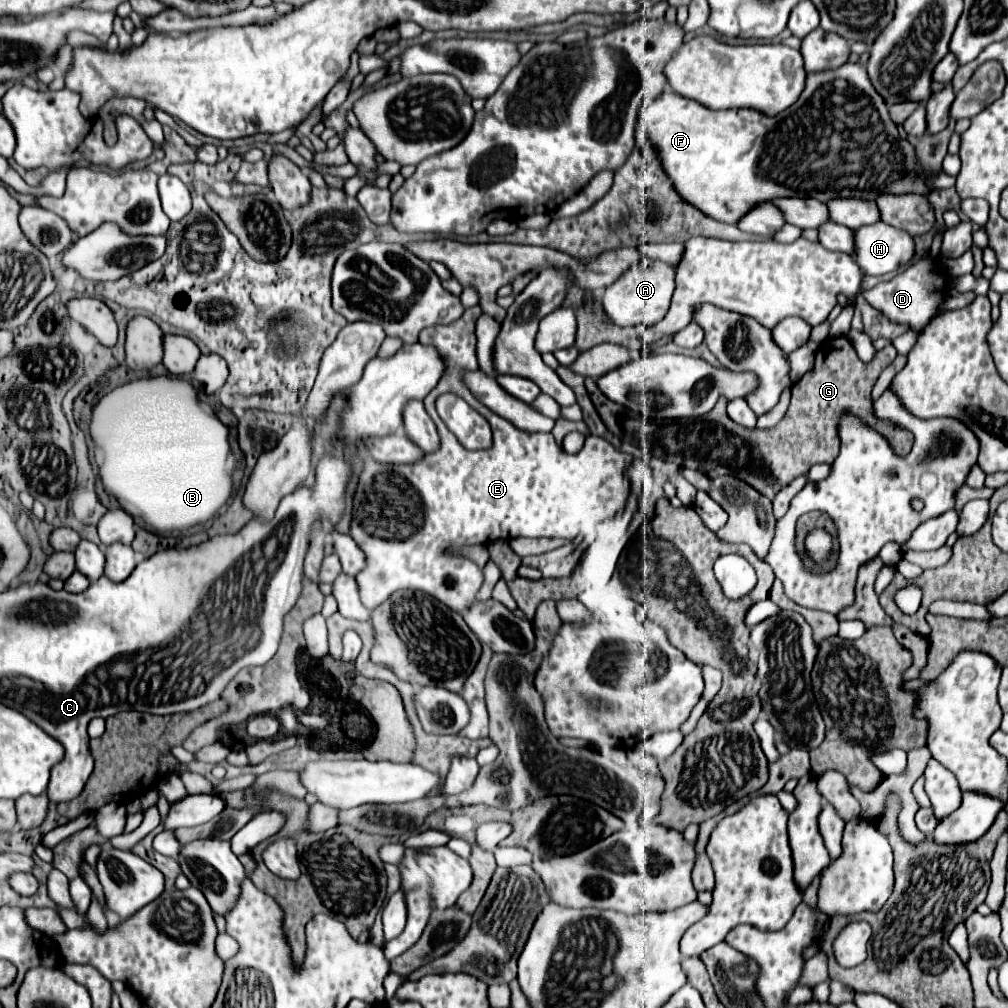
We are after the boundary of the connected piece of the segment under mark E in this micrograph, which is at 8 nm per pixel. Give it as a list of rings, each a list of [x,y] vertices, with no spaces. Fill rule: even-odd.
[[[476,305],[466,309],[456,323],[444,327],[428,327],[420,333],[420,343],[434,345],[438,355],[446,363],[446,371],[442,379],[430,391],[430,395],[424,397],[424,409],[440,431],[440,439],[442,439],[440,449],[434,451],[432,455],[426,455],[420,463],[414,465],[380,465],[372,459],[366,459],[366,467],[360,475],[360,483],[354,497],[350,535],[368,555],[368,567],[356,577],[356,581],[360,583],[360,597],[364,599],[364,605],[368,609],[376,609],[386,599],[390,599],[392,593],[396,591],[410,589],[410,591],[424,591],[426,595],[432,595],[440,603],[448,605],[452,611],[464,613],[476,603],[476,595],[484,583],[484,573],[472,561],[444,555],[446,547],[474,545],[474,543],[514,539],[514,537],[576,539],[580,533],[594,529],[600,521],[616,517],[620,511],[624,511],[624,505],[628,501],[630,481],[628,477],[624,477],[624,473],[628,465],[634,461],[634,455],[618,451],[606,439],[596,435],[586,437],[582,451],[570,455],[558,447],[552,433],[528,435],[526,431],[512,427],[512,423],[508,423],[506,419],[500,419],[496,413],[492,413],[486,405],[482,405],[472,395],[472,391],[464,383],[464,373],[476,369],[474,325],[480,315],[482,309]],[[446,391],[458,393],[460,397],[464,397],[464,401],[470,403],[470,407],[474,407],[480,415],[486,417],[494,433],[494,443],[490,449],[482,449],[482,451],[464,449],[456,439],[456,435],[452,435],[452,431],[444,425],[444,421],[438,417],[434,409],[434,401],[438,395]]]

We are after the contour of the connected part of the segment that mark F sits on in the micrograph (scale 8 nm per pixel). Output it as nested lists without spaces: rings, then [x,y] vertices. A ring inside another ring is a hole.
[[[846,63],[836,71],[808,73],[808,83],[800,99],[776,117],[766,117],[758,111],[708,111],[708,107],[684,99],[666,87],[652,105],[640,109],[636,141],[650,141],[660,151],[662,165],[682,199],[700,207],[712,219],[732,225],[756,205],[780,197],[812,197],[828,203],[836,197],[874,201],[882,193],[918,193],[924,197],[930,193],[918,175],[920,157],[916,147],[900,135],[884,99],[880,99],[860,63]],[[818,157],[824,161],[818,163]]]

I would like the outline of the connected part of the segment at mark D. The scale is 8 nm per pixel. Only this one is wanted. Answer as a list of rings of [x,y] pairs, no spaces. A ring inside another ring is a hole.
[[[924,259],[920,263],[914,263],[914,265],[906,267],[906,269],[902,269],[894,279],[884,281],[884,283],[876,285],[874,289],[866,291],[864,297],[868,299],[868,303],[872,307],[882,311],[888,319],[892,319],[896,323],[910,325],[914,329],[922,329],[936,315],[936,307],[944,299],[944,291],[946,291],[944,287],[946,285],[948,285],[948,275],[944,277],[944,273],[934,273],[934,265],[930,265]]]

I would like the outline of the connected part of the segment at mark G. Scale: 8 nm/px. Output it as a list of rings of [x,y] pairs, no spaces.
[[[828,337],[830,341],[842,341],[840,349],[818,349],[814,367],[808,371],[800,381],[792,387],[792,403],[786,411],[784,419],[772,427],[772,429],[744,429],[736,425],[726,415],[726,401],[720,399],[720,403],[706,413],[704,417],[686,419],[680,423],[664,423],[662,433],[660,425],[646,437],[644,449],[662,459],[676,463],[678,467],[698,469],[710,479],[724,477],[724,475],[736,475],[738,479],[752,485],[758,493],[766,495],[770,501],[778,495],[780,489],[784,489],[794,477],[804,475],[812,465],[816,463],[828,463],[832,465],[838,457],[838,417],[844,409],[852,411],[867,425],[884,435],[890,445],[896,449],[896,453],[906,455],[912,449],[914,435],[908,429],[896,427],[892,421],[883,421],[874,415],[870,391],[876,383],[880,371],[892,363],[896,357],[896,349],[892,345],[880,349],[876,353],[876,359],[868,365],[864,365],[852,343],[846,341],[846,337]]]

